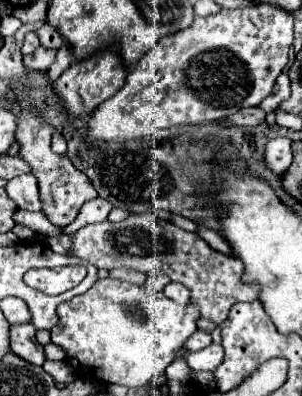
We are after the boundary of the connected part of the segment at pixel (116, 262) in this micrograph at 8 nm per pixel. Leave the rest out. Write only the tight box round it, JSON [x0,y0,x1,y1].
[71,214,255,326]

